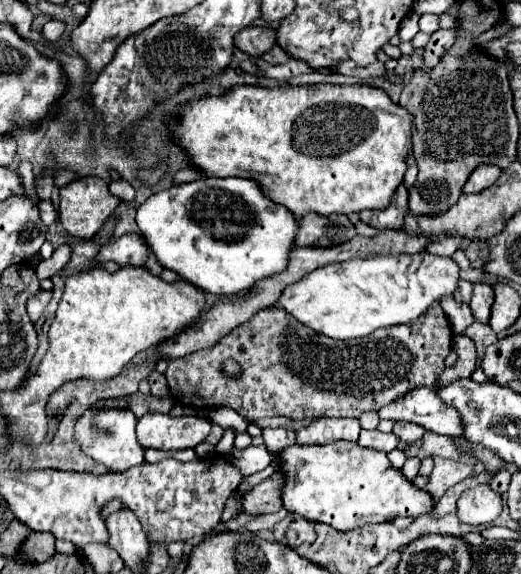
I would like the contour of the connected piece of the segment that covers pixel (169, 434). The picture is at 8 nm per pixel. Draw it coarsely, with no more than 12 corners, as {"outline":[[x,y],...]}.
{"outline":[[148,413],[136,425],[140,445],[162,451],[196,447],[206,419]]}

